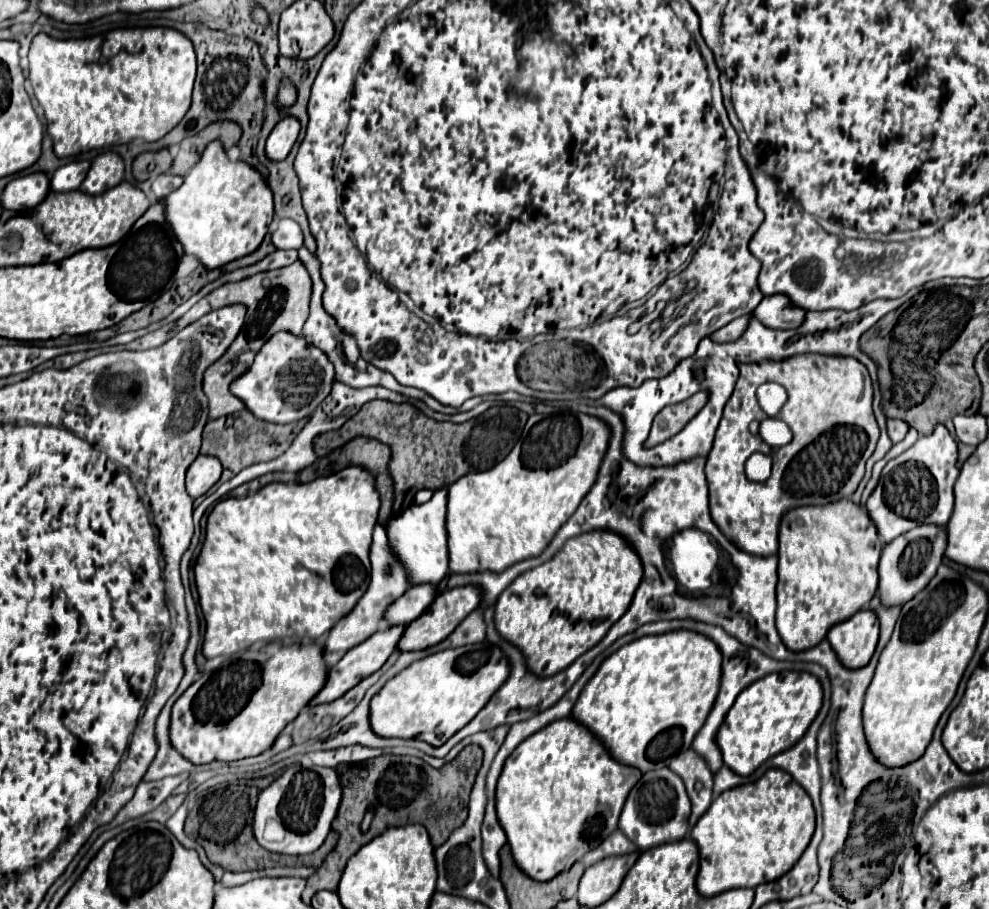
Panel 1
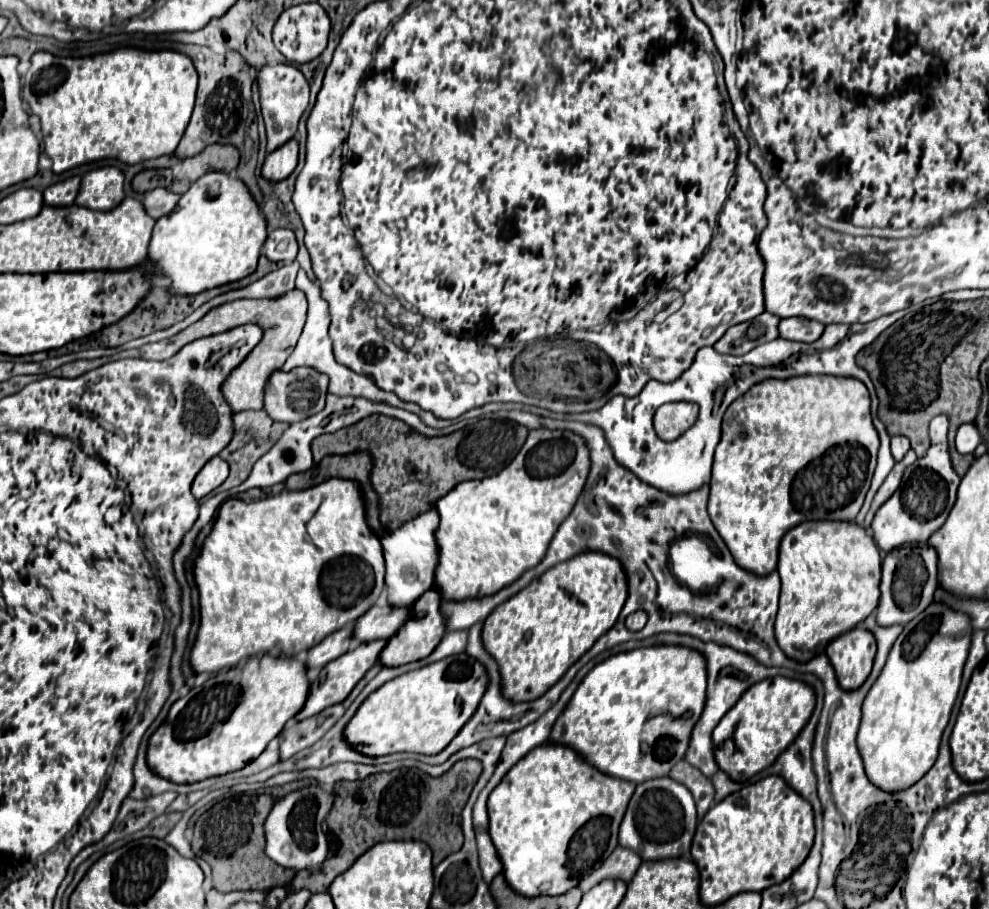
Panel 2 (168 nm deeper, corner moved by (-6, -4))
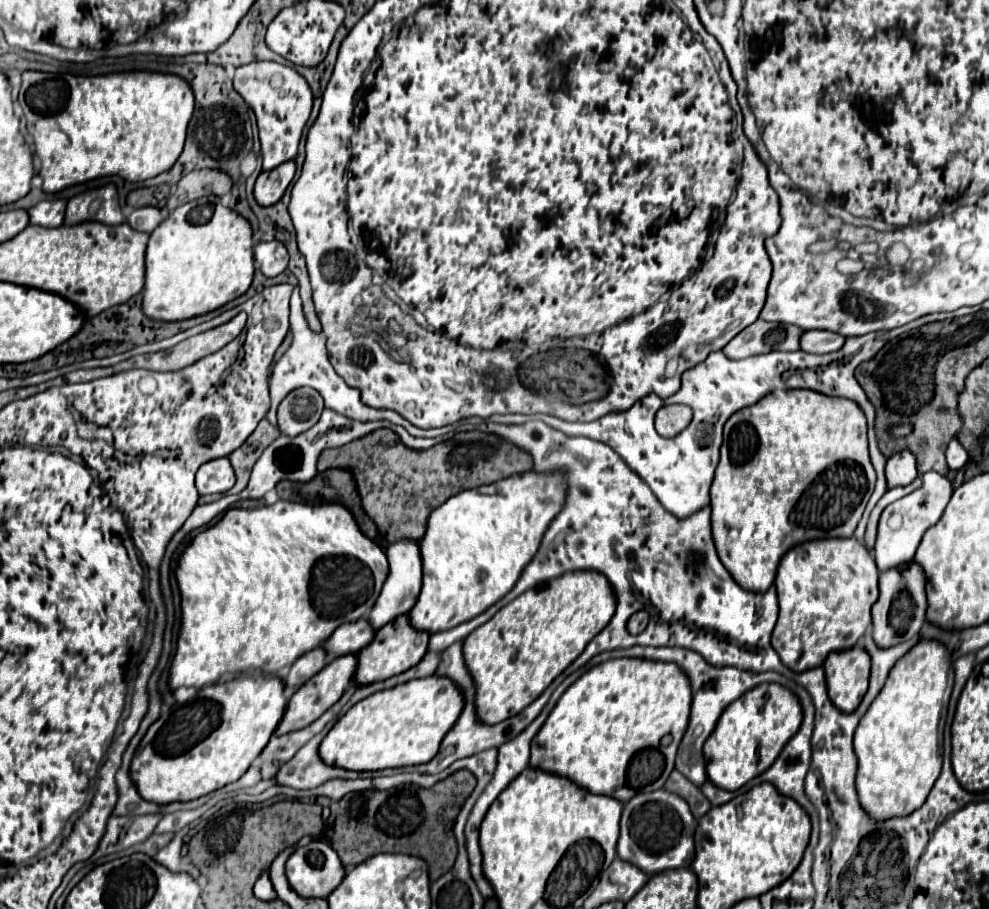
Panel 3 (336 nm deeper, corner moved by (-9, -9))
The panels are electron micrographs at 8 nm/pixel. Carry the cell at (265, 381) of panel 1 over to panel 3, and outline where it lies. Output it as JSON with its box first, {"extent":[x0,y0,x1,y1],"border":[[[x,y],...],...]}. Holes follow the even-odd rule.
{"extent":[279,389,323,437],"border":[[[295,389],[279,405],[279,431],[287,437],[297,437],[311,429],[323,411],[323,397],[313,389]]]}

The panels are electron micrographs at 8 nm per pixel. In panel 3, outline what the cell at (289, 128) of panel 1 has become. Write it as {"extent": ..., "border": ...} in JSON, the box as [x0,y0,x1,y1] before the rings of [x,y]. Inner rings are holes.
{"extent":[253,161,295,207],"border":[[[287,161],[275,171],[263,171],[257,177],[257,183],[255,183],[255,189],[253,189],[255,201],[261,207],[275,205],[283,197],[293,175],[295,175],[295,161]]]}

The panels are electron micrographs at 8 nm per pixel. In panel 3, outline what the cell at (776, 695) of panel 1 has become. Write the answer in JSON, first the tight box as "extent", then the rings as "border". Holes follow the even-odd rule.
{"extent":[703,683,803,791],"border":[[[763,683],[741,695],[723,711],[703,745],[709,781],[725,791],[737,791],[743,787],[775,761],[783,745],[797,733],[801,719],[803,713],[797,697],[777,683]]]}

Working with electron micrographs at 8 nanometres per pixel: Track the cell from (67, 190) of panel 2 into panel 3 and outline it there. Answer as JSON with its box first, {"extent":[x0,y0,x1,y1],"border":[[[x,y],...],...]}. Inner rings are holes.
{"extent":[27,201,65,227],"border":[[[41,201],[35,207],[27,209],[29,225],[39,227],[59,227],[65,217],[65,201]]]}

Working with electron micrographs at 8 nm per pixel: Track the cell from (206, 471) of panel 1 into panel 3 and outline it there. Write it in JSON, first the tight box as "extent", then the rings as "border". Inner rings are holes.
{"extent":[197,457,235,495],"border":[[[227,457],[207,461],[197,471],[197,491],[199,495],[225,493],[235,485],[235,473]]]}

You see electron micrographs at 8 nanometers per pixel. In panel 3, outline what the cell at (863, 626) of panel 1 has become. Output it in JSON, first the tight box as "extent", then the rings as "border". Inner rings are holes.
{"extent":[823,647,871,713],"border":[[[853,647],[843,653],[831,653],[823,663],[827,679],[827,695],[831,703],[843,711],[853,713],[869,685],[871,659],[863,647]]]}

